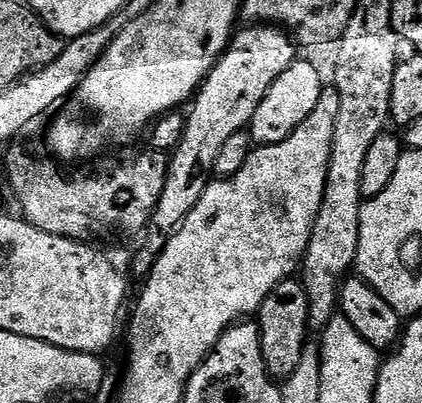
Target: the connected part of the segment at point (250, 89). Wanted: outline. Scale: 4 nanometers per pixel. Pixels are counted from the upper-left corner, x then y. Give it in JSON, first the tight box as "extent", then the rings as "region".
{"extent":[131,24,297,280],"region":[[[247,24],[244,27],[232,37],[231,45],[219,57],[219,63],[206,71],[207,79],[203,87],[198,87],[190,103],[191,115],[186,115],[179,146],[170,155],[165,188],[151,217],[151,231],[142,239],[143,247],[131,262],[131,270],[139,280],[146,279],[151,273],[151,265],[159,257],[165,236],[174,234],[185,216],[193,212],[197,200],[201,200],[208,182],[212,181],[217,156],[221,148],[225,148],[229,136],[244,133],[250,127],[253,112],[257,112],[257,104],[265,100],[265,92],[273,88],[273,80],[297,61],[297,46],[288,31],[270,24]]]}

